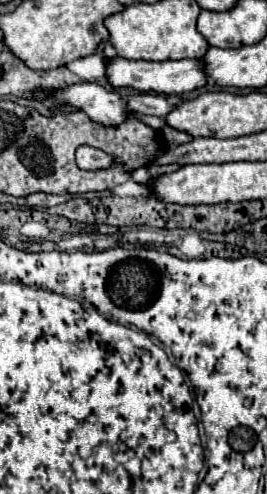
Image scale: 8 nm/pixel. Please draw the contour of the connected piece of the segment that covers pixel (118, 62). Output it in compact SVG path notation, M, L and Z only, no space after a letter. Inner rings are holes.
M124 57L106 59L106 79L108 83L118 87L130 87L144 93L164 93L164 95L180 95L186 91L194 91L206 83L204 65L198 59L178 59L178 61L130 61Z

